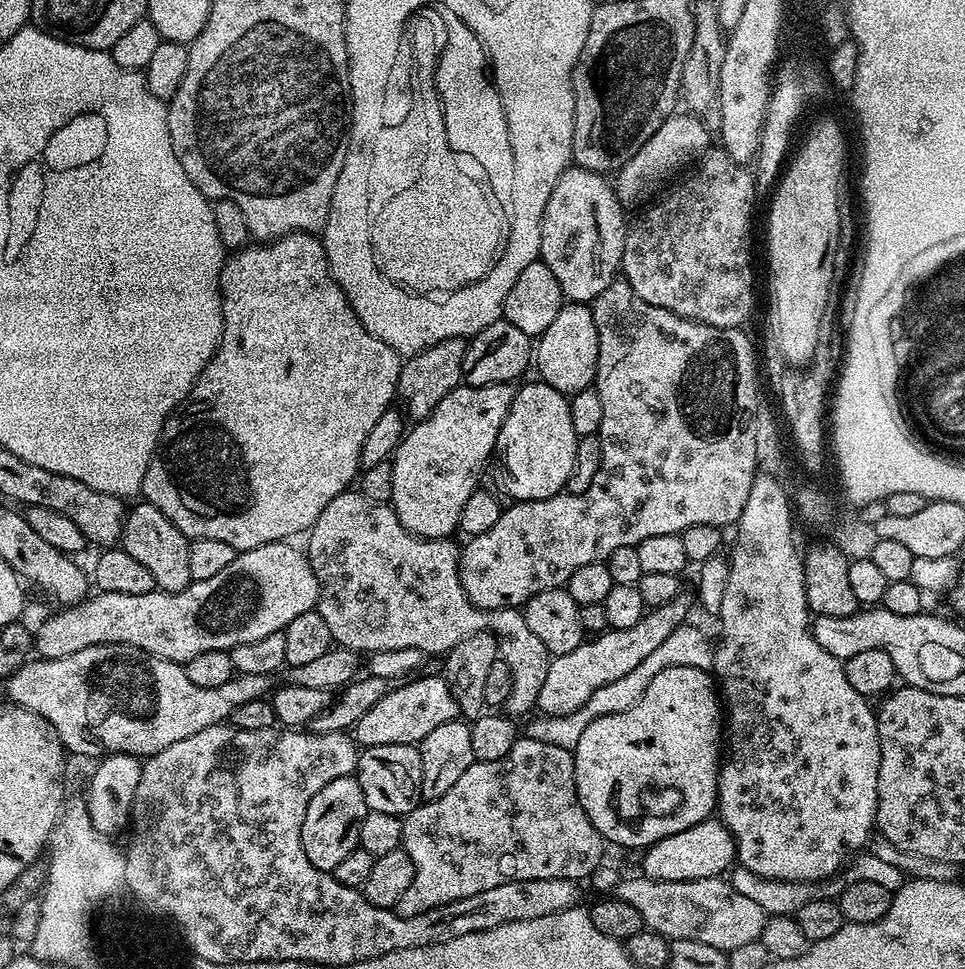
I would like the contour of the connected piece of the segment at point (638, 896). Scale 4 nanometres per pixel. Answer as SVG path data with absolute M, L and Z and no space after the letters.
M643 874L625 875L616 885L614 895L630 902L642 914L645 929L667 936L669 941L694 939L729 953L746 942L759 940L766 915L753 899L734 890L728 878L694 878L690 882L655 880Z

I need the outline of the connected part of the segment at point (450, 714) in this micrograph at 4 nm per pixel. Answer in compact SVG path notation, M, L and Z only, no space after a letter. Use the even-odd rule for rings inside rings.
M443 675L414 679L416 678L401 683L401 688L393 687L386 694L386 698L382 698L382 702L375 703L374 706L370 706L370 710L366 710L366 714L362 714L354 729L357 745L364 748L391 744L419 745L420 741L426 738L426 734L430 734L430 730L442 726L442 722L457 719L458 709L454 702L454 694Z

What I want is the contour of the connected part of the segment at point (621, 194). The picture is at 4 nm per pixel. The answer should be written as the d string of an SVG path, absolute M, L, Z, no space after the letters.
M673 114L664 120L662 126L658 126L658 130L654 130L651 138L638 150L638 154L634 154L634 158L630 158L630 162L626 162L626 166L622 166L620 171L615 173L614 187L621 204L631 206L646 199L651 192L658 191L667 180L675 181L687 164L695 165L704 153L709 151L708 128L700 121L701 117L696 114L680 115Z

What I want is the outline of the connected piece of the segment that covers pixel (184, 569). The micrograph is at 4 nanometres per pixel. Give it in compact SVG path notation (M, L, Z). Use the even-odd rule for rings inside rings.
M139 502L127 509L124 518L124 533L120 535L120 544L130 554L130 558L142 562L150 574L154 574L154 582L161 592L180 592L192 583L190 578L190 543L187 536L181 534L178 526L147 502Z

